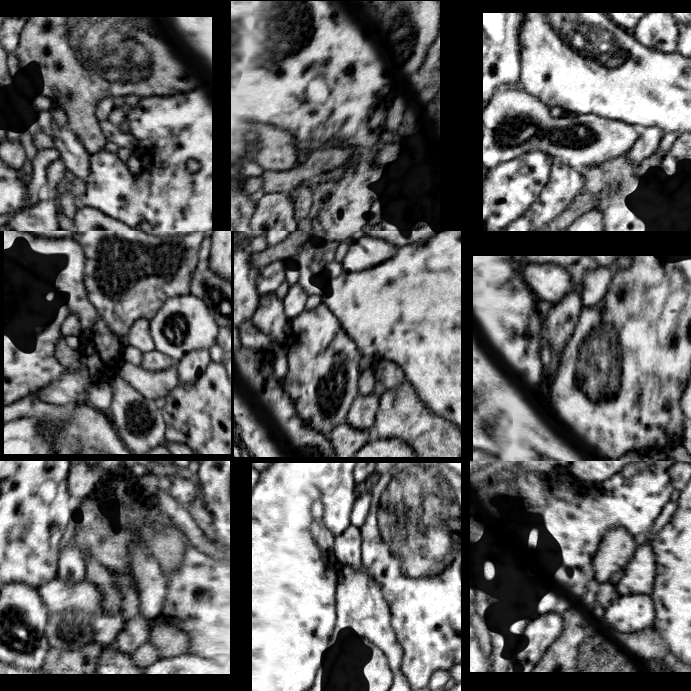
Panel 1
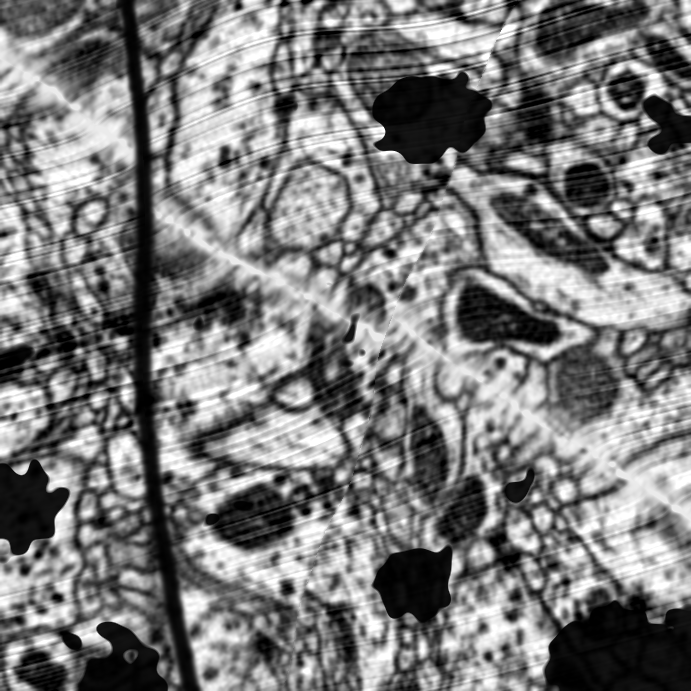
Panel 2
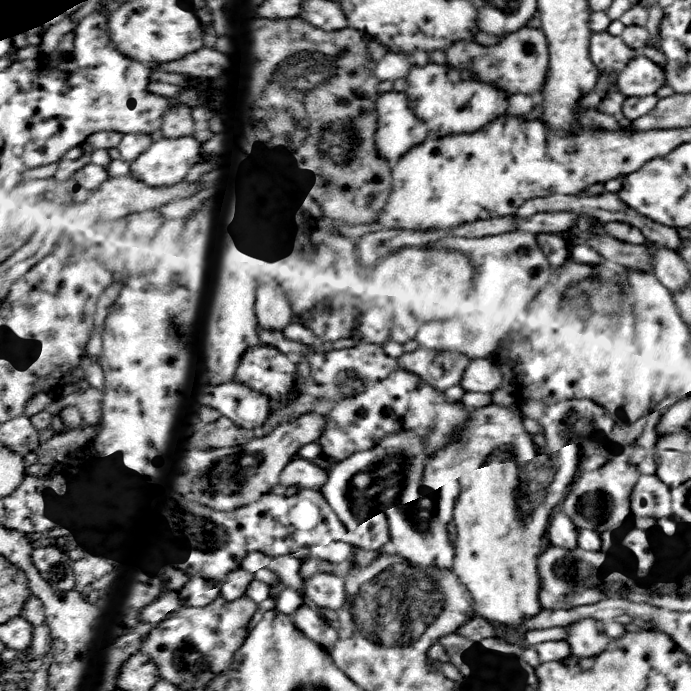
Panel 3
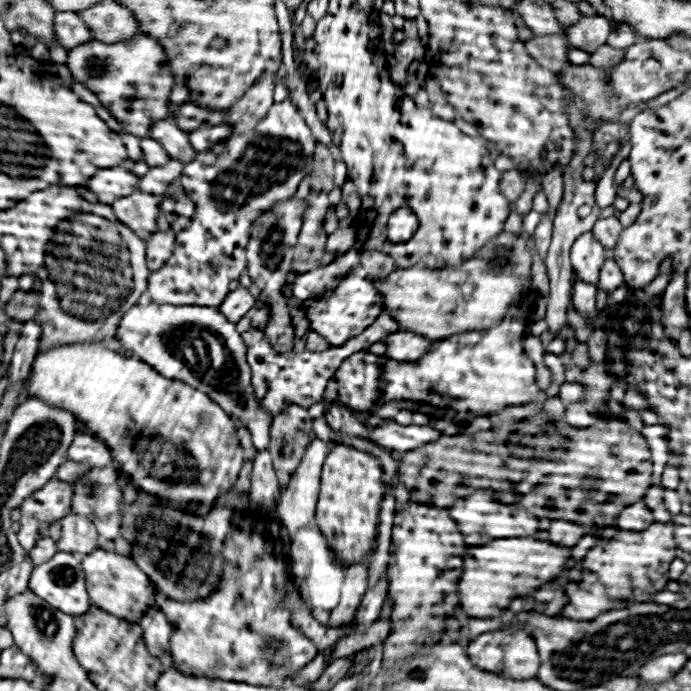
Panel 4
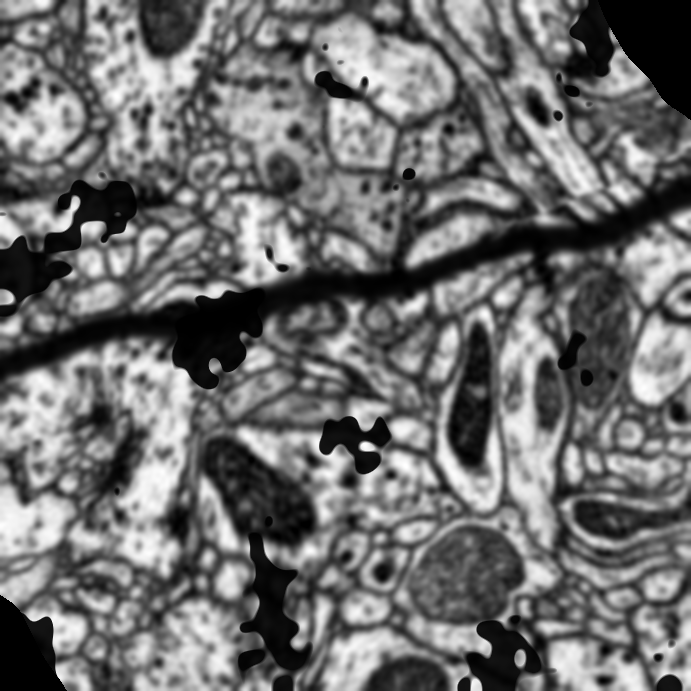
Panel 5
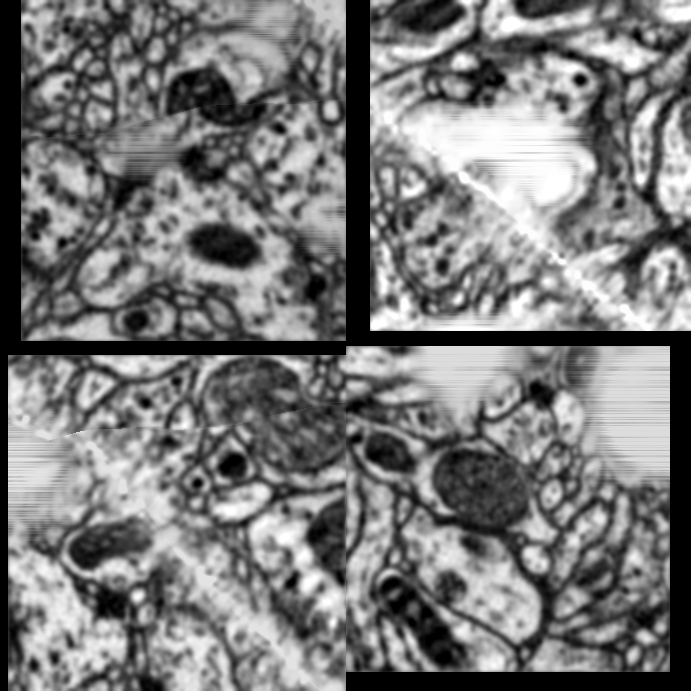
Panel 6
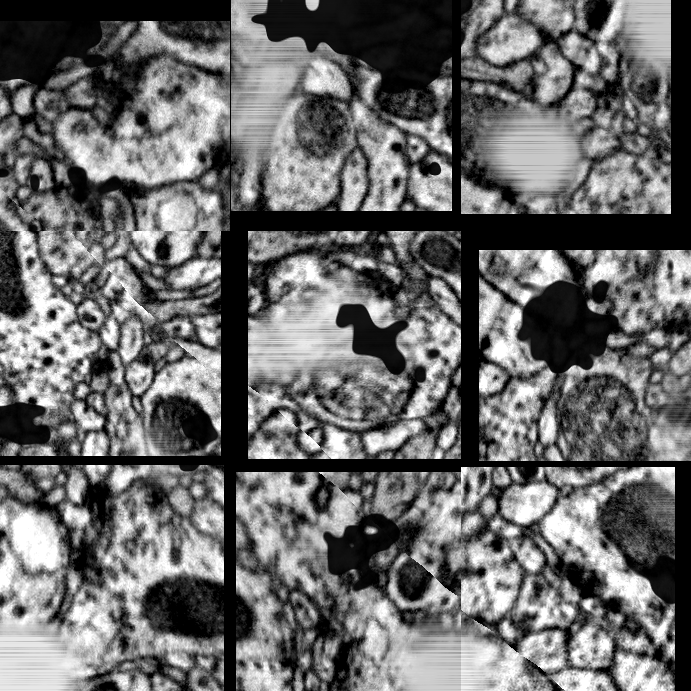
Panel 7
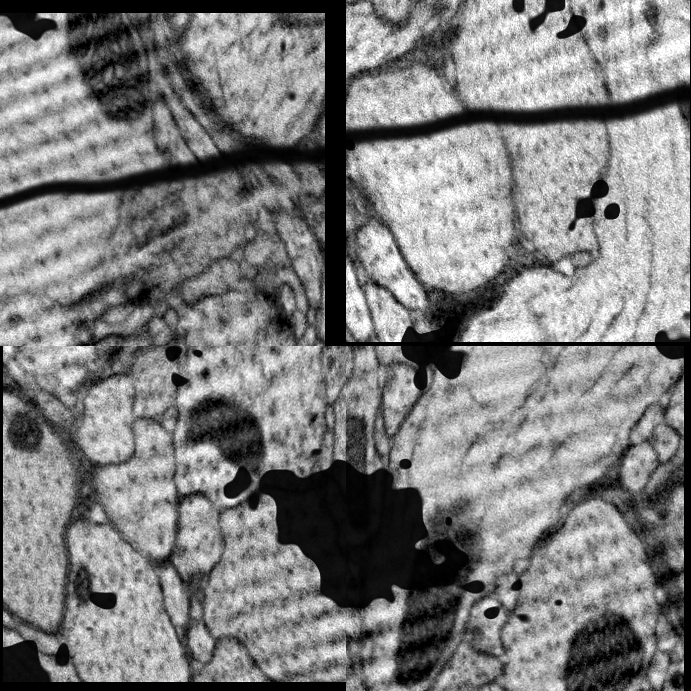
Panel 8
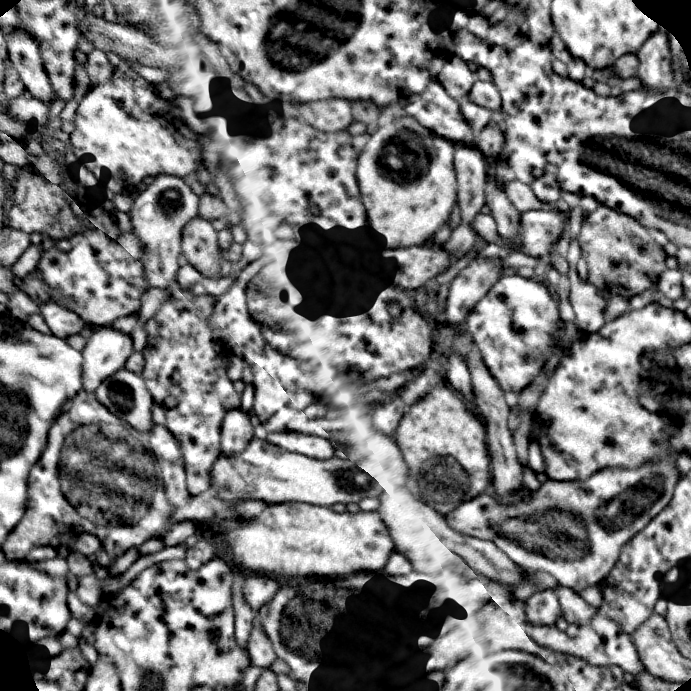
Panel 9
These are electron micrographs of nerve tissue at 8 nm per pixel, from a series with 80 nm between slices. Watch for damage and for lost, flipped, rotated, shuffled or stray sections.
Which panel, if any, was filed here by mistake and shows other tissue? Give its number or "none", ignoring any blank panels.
8

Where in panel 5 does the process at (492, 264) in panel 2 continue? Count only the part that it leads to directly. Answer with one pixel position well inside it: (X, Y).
(533, 404)

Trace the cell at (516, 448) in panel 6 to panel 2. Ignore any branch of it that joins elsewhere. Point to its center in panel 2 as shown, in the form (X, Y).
(581, 98)

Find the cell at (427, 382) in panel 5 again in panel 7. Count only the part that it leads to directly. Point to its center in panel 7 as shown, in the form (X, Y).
(439, 290)

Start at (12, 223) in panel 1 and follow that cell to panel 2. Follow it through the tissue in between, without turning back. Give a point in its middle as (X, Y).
(89, 444)

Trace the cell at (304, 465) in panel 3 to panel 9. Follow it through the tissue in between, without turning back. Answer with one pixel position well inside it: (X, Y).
(237, 429)

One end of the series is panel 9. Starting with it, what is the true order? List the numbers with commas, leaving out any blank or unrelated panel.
9, 7, 6, 5, 4, 3, 2, 1

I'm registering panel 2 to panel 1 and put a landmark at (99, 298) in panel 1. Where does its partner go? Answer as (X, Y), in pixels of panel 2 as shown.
(538, 66)

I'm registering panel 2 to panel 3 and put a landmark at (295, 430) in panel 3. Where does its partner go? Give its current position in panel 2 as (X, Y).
(413, 360)

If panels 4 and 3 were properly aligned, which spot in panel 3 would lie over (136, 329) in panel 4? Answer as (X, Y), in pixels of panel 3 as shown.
(430, 538)

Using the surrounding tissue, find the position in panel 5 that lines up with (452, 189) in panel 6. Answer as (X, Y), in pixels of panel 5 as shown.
(287, 62)

